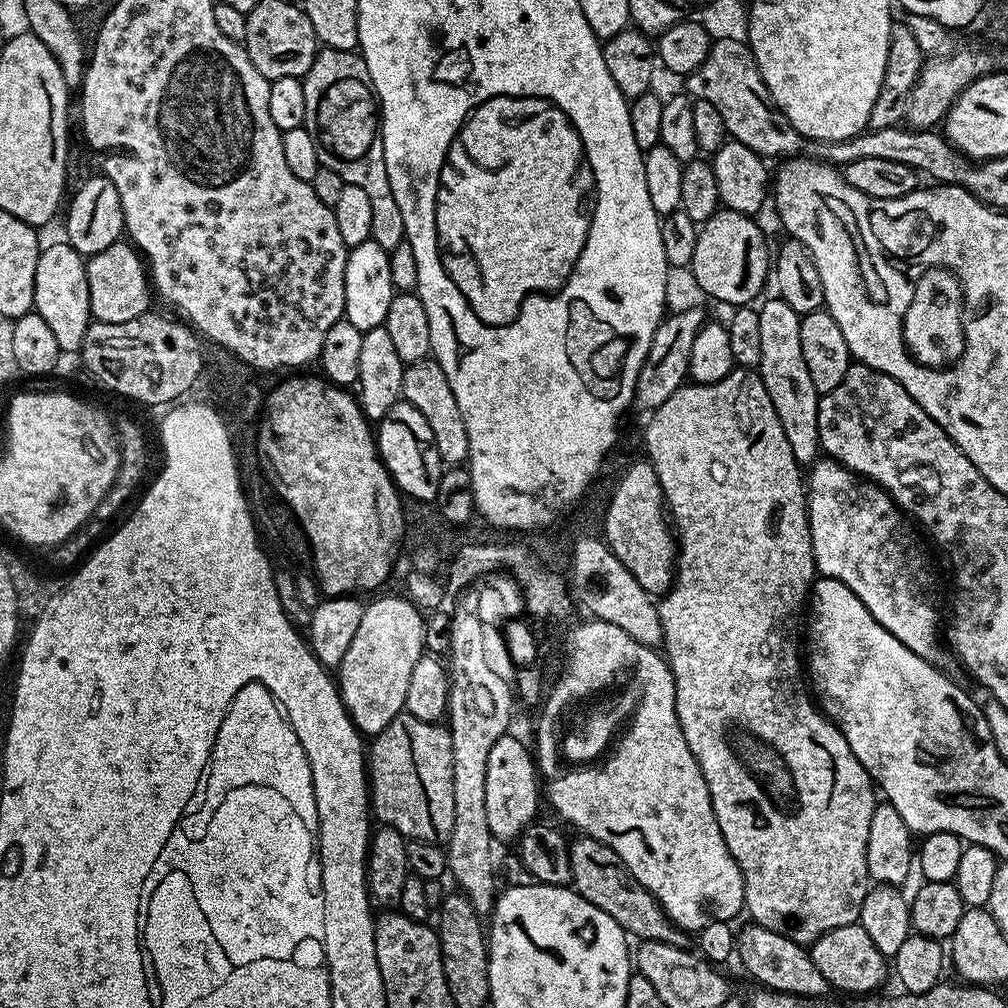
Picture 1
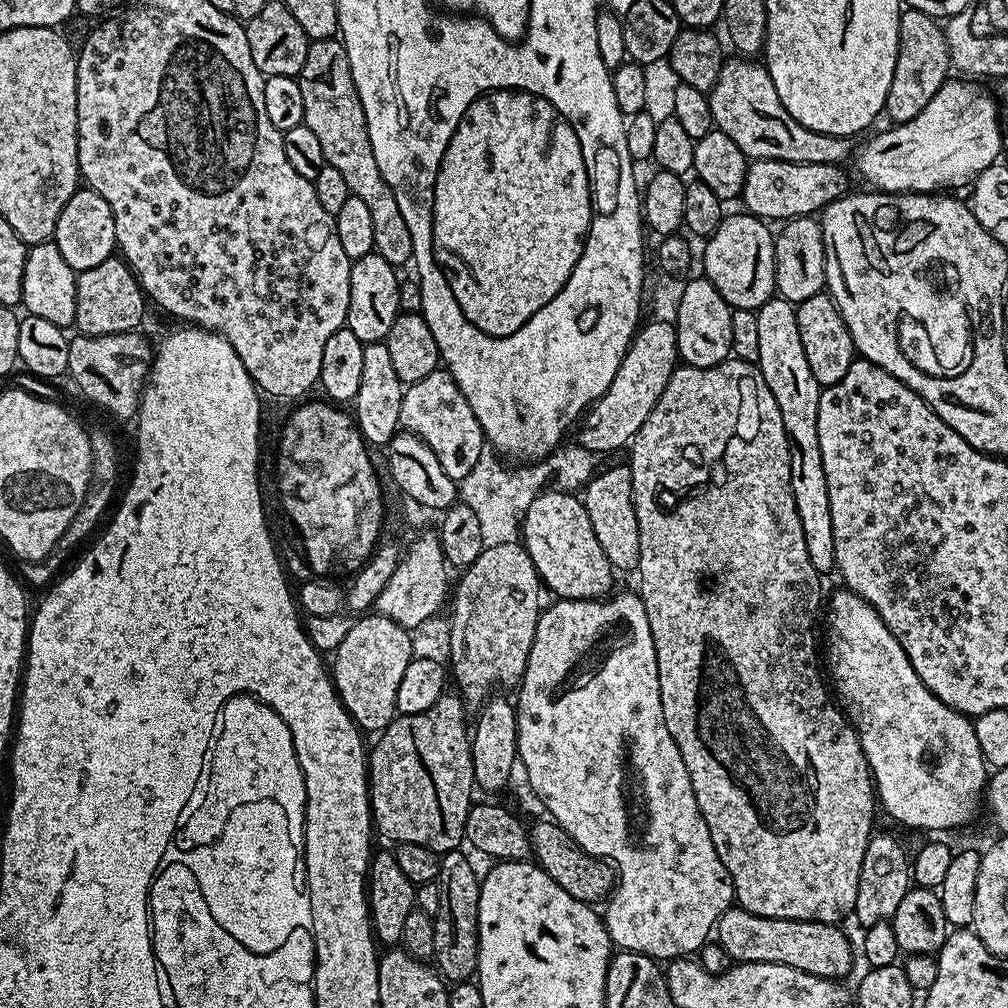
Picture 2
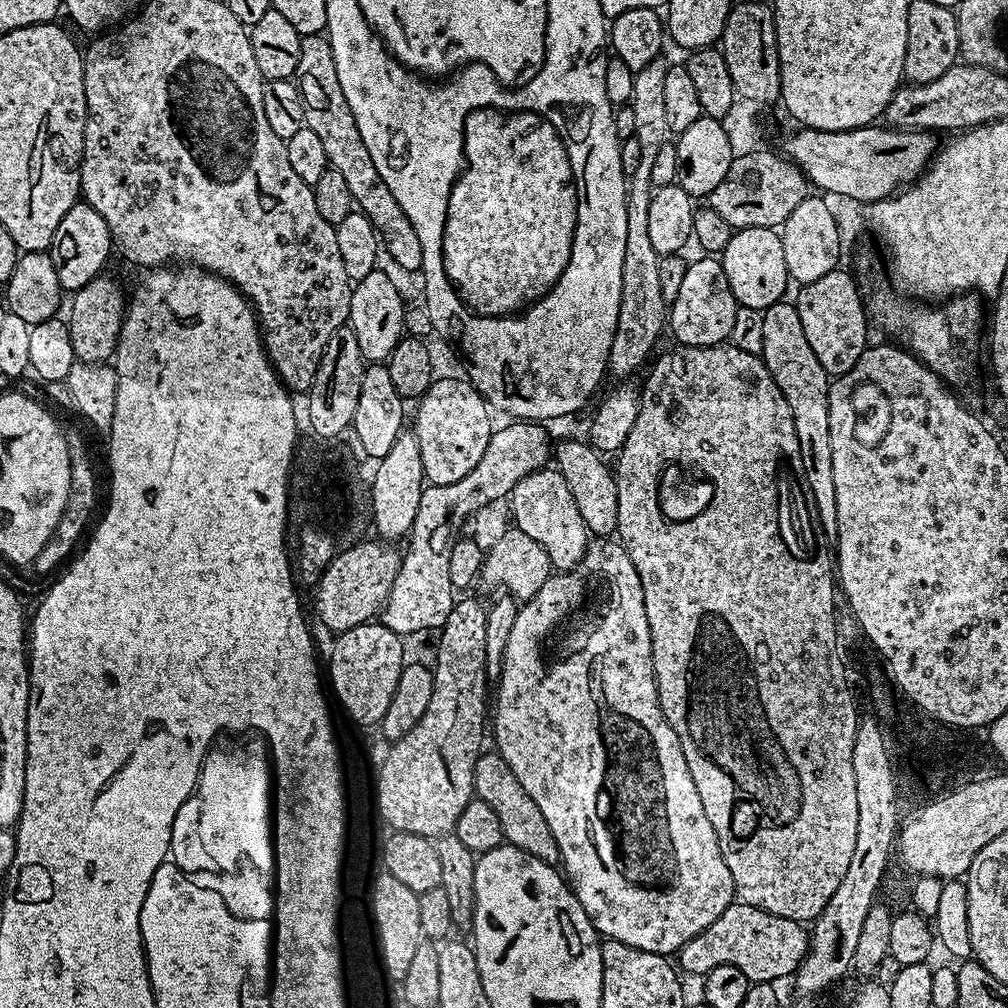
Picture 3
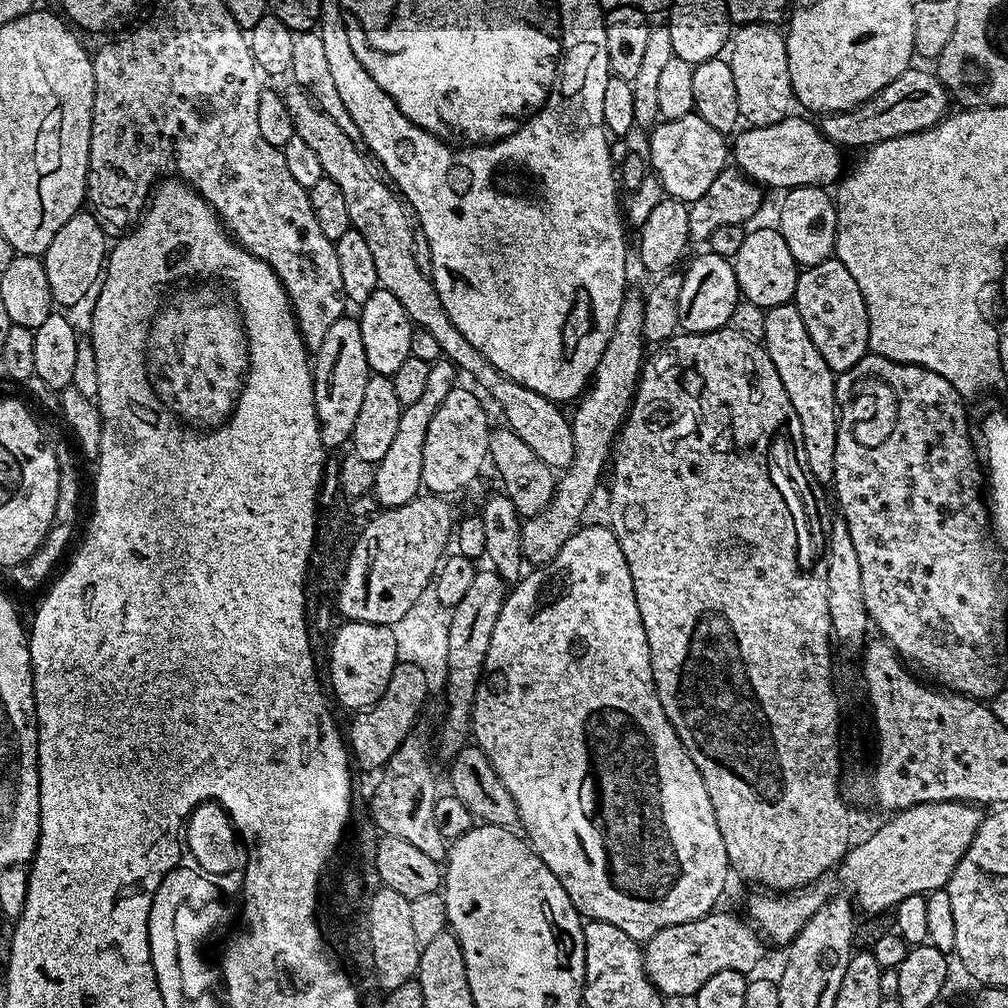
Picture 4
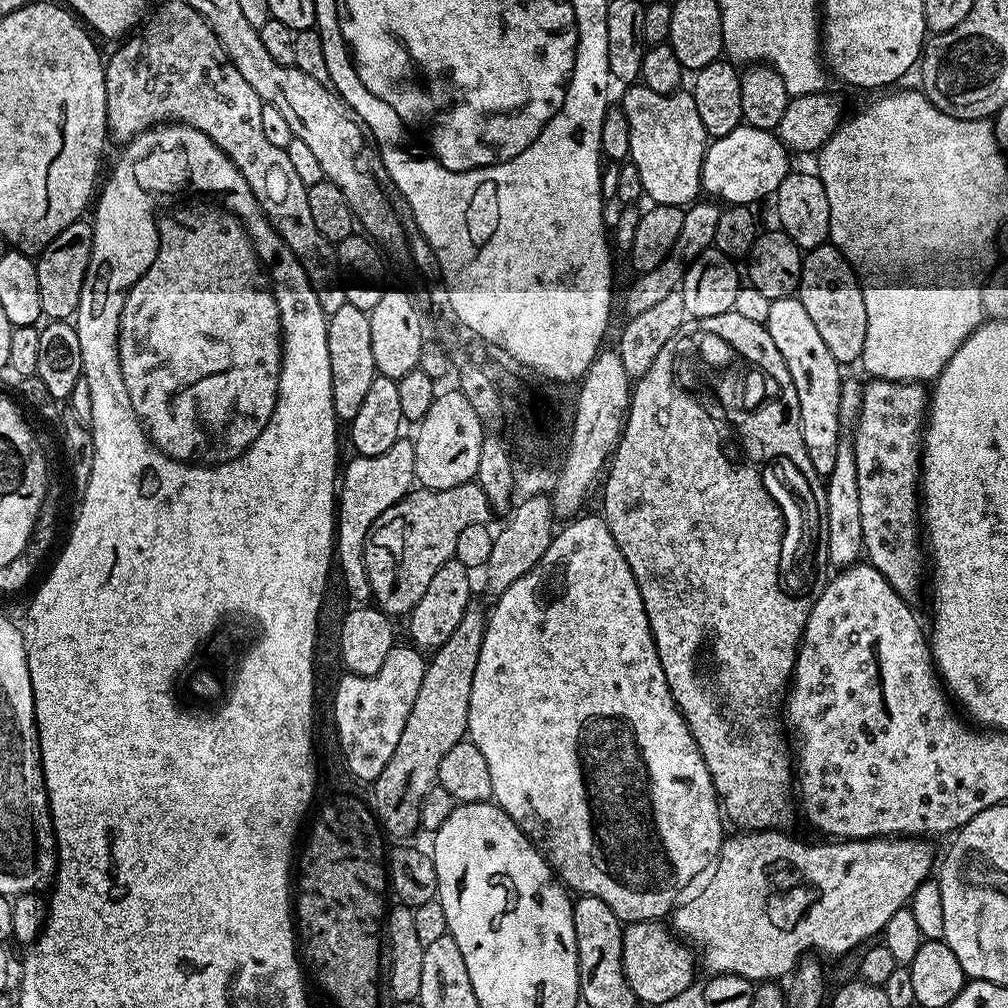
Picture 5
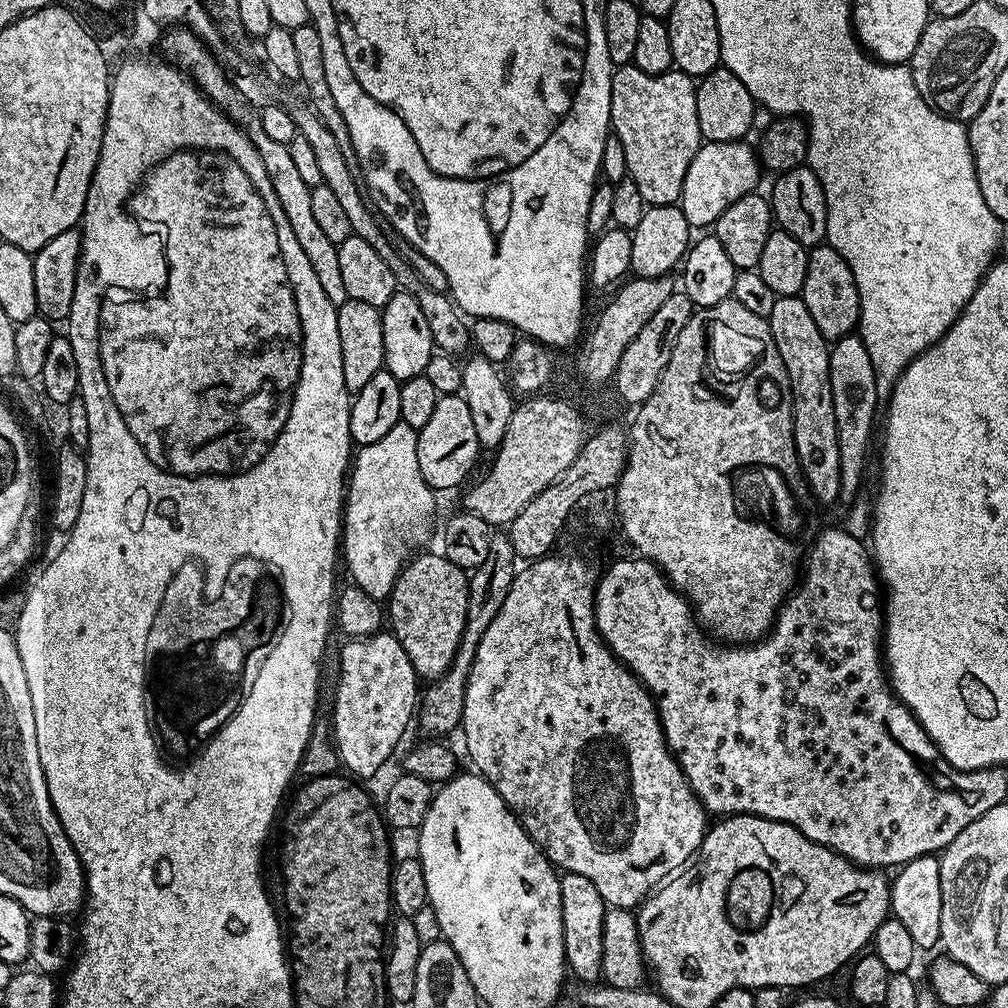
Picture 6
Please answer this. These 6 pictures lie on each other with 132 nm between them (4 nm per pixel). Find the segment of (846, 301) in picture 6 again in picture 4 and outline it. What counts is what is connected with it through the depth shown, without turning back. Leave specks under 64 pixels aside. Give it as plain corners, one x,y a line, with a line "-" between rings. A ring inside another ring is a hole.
823,260
804,268
796,277
792,300
798,314
802,314
810,342
818,346
818,354
826,358
826,366
830,366
832,373
850,370
850,366
869,355
866,302
862,298
862,290
858,290
858,282
854,282
850,270
846,270
840,260

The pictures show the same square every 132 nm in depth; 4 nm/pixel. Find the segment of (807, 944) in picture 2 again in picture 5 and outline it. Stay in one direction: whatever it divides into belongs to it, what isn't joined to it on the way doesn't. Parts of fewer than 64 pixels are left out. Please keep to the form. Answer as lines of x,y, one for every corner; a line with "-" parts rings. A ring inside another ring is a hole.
637,920
625,927
622,970
641,1005
668,1004
678,999
692,984
692,955
693,949
667,923

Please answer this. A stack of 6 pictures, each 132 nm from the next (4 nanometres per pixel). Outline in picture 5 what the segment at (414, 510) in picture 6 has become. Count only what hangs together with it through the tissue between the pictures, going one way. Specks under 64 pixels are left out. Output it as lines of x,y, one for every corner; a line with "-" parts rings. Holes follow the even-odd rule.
402,436
385,454
353,457
345,472
343,469
337,501
334,550
338,570
340,568
353,603
364,604
372,597
369,576
365,572
365,539
370,526
378,517
413,489
416,482
415,457
415,443
409,437
407,439
406,436

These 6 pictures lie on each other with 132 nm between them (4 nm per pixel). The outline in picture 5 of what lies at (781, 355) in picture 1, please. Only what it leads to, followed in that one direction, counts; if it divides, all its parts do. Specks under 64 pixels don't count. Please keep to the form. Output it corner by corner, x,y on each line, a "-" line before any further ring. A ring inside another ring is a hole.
795,295
772,301
766,327
770,338
774,338
774,346
778,346
778,354
782,354
790,370
794,390
798,390
798,410
806,454
810,454
814,470
818,470
821,478
826,478
830,470
834,470
834,462
838,459
838,442
842,435
838,418
842,366
834,354
830,354
826,342
822,342
810,314
806,314
802,302

